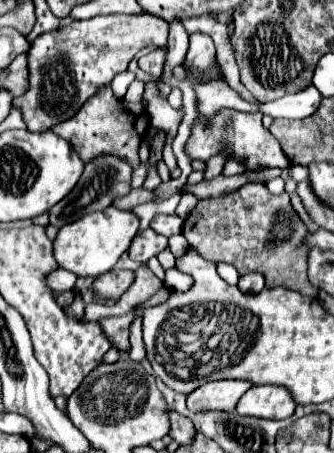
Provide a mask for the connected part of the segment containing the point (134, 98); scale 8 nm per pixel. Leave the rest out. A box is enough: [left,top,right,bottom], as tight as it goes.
[124,81,144,103]

